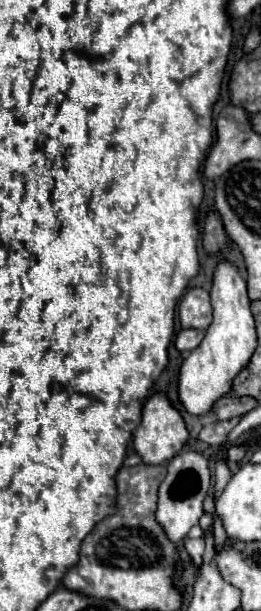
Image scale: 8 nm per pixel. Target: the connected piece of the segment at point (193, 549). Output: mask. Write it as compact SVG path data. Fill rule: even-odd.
M196 538L196 540L186 540L184 548L190 554L190 558L194 558L194 566L198 566L198 562L202 562L202 542L204 538Z

